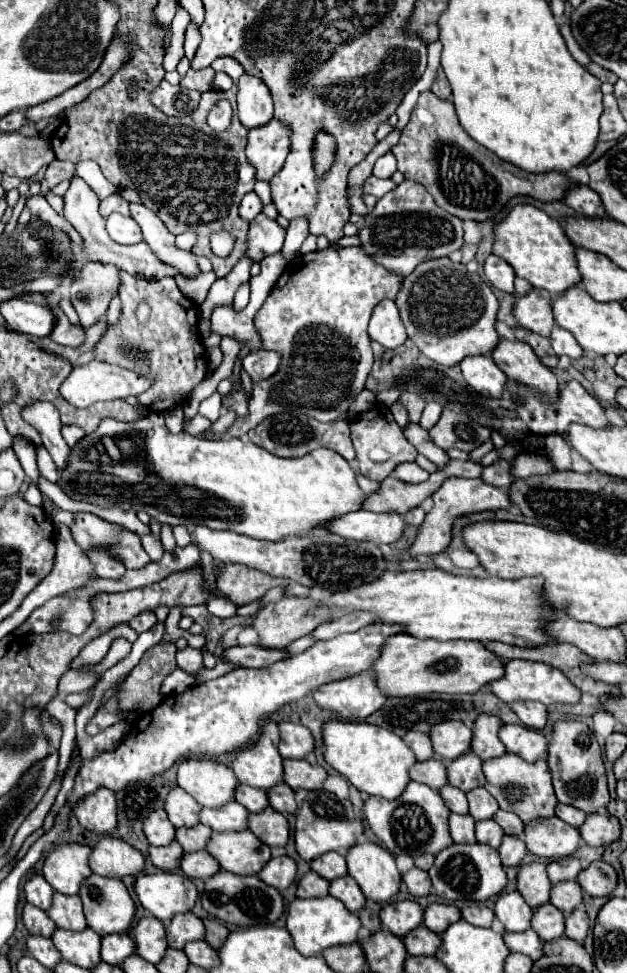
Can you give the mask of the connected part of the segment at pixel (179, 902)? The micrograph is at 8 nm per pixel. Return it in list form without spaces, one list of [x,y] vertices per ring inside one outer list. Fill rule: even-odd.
[[[141,873],[135,879],[135,891],[141,905],[163,923],[169,923],[177,913],[191,911],[199,895],[193,881],[179,873]]]

